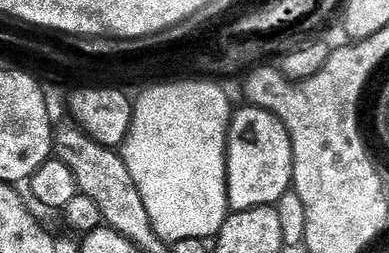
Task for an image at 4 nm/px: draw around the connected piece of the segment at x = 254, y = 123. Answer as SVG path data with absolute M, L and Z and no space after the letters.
M251 104L237 109L228 125L228 205L233 211L259 206L275 206L276 201L292 189L292 141L286 128L268 110Z

